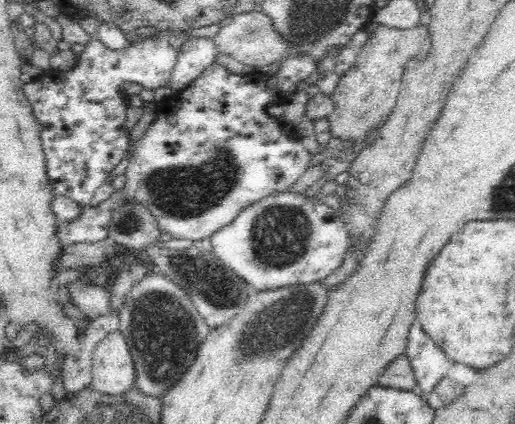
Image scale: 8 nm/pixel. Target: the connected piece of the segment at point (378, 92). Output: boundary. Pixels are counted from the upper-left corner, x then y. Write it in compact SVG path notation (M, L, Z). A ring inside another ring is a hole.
M421 24L412 29L379 25L363 46L355 65L338 79L335 91L330 95L334 108L326 118L331 128L331 136L345 143L353 141L352 151L358 154L365 147L369 135L386 123L398 98L405 65L411 59L425 60L431 44L429 29Z

